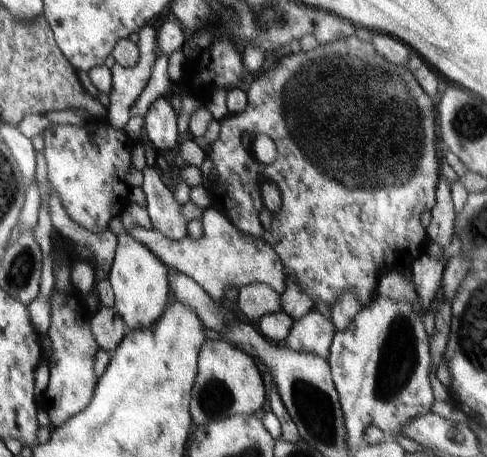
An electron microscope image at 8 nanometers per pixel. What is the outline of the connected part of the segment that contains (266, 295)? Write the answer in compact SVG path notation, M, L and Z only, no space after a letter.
M253 281L250 287L241 287L238 292L237 305L253 323L265 314L282 311L279 294L266 283Z

